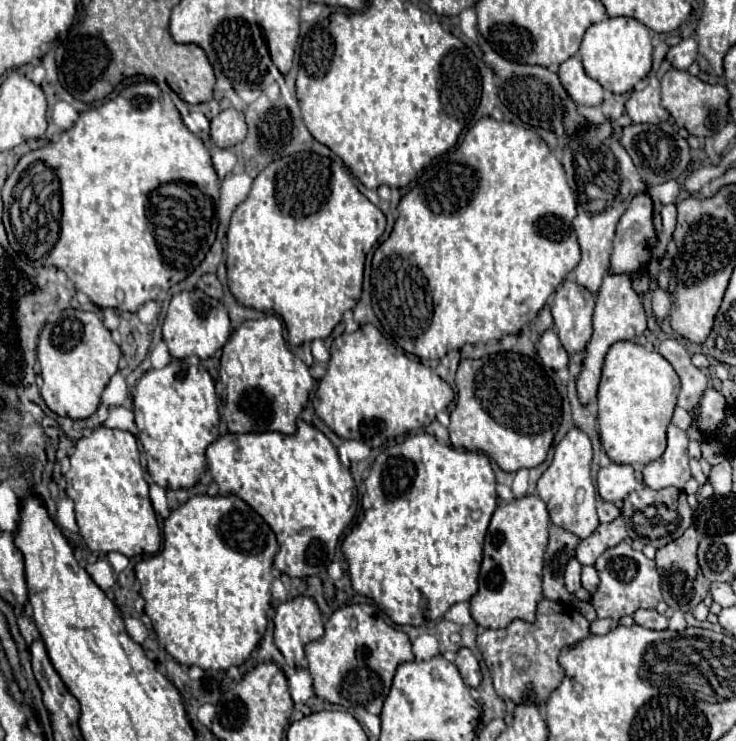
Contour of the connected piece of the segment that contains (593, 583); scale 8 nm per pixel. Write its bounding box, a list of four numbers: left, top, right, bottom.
[582,566,600,594]

